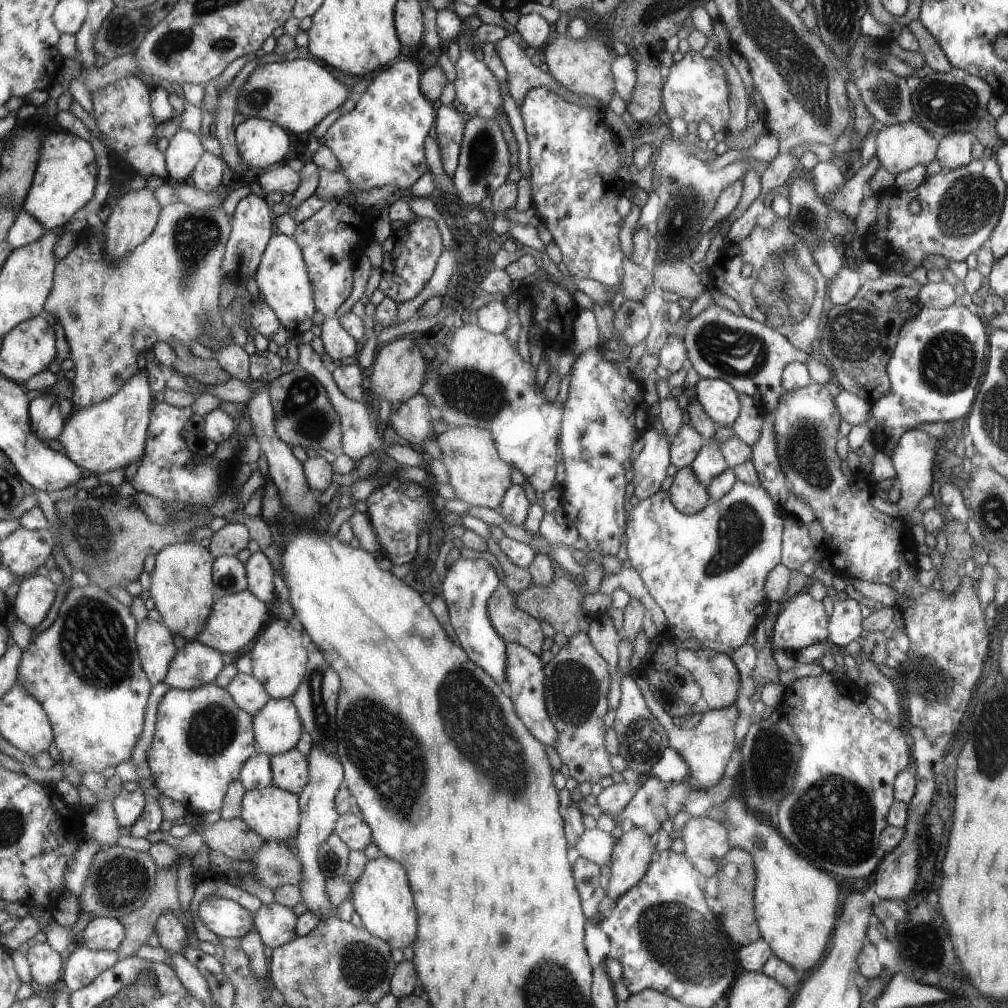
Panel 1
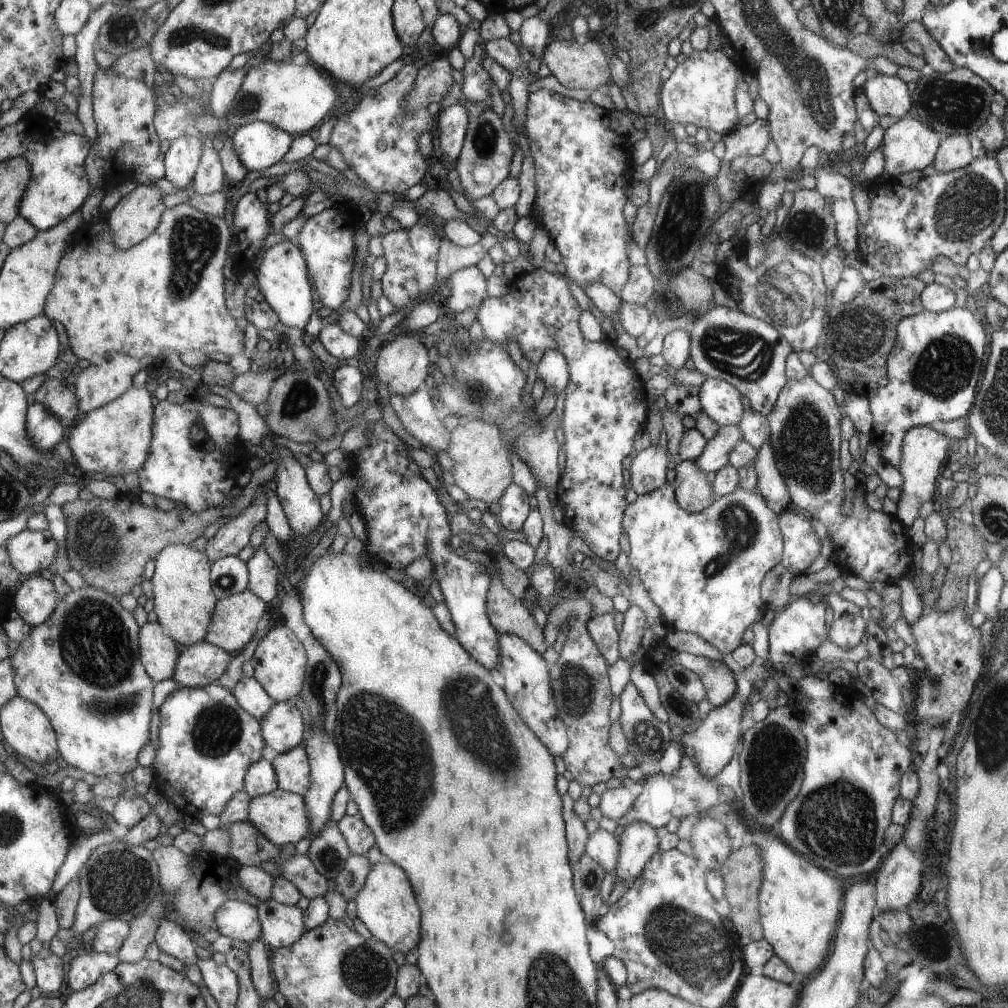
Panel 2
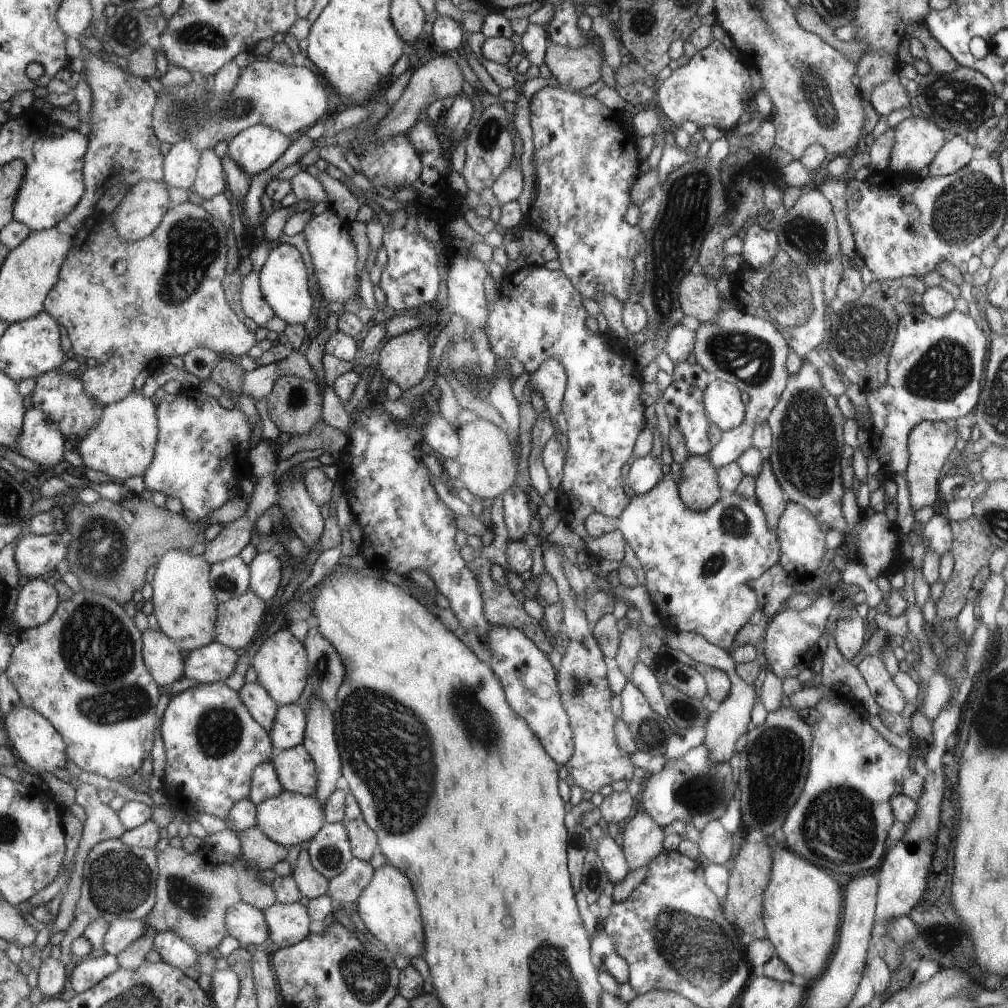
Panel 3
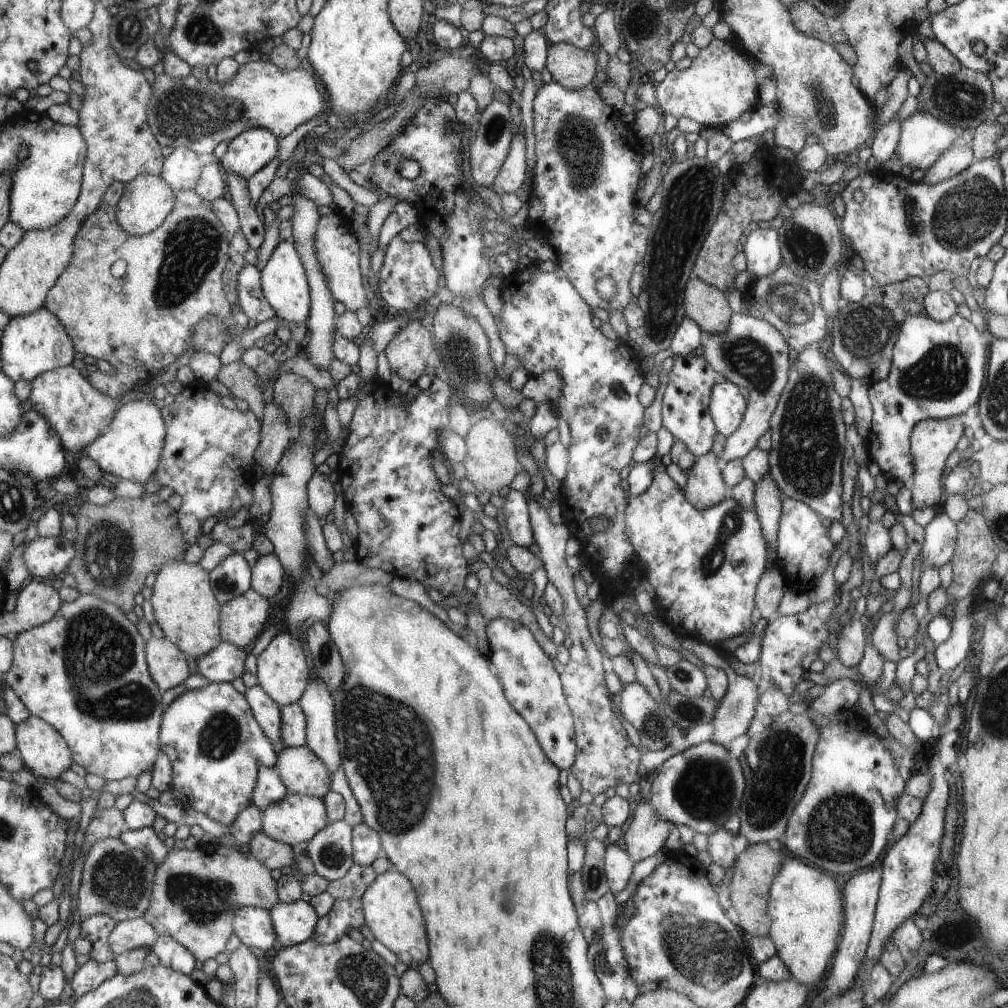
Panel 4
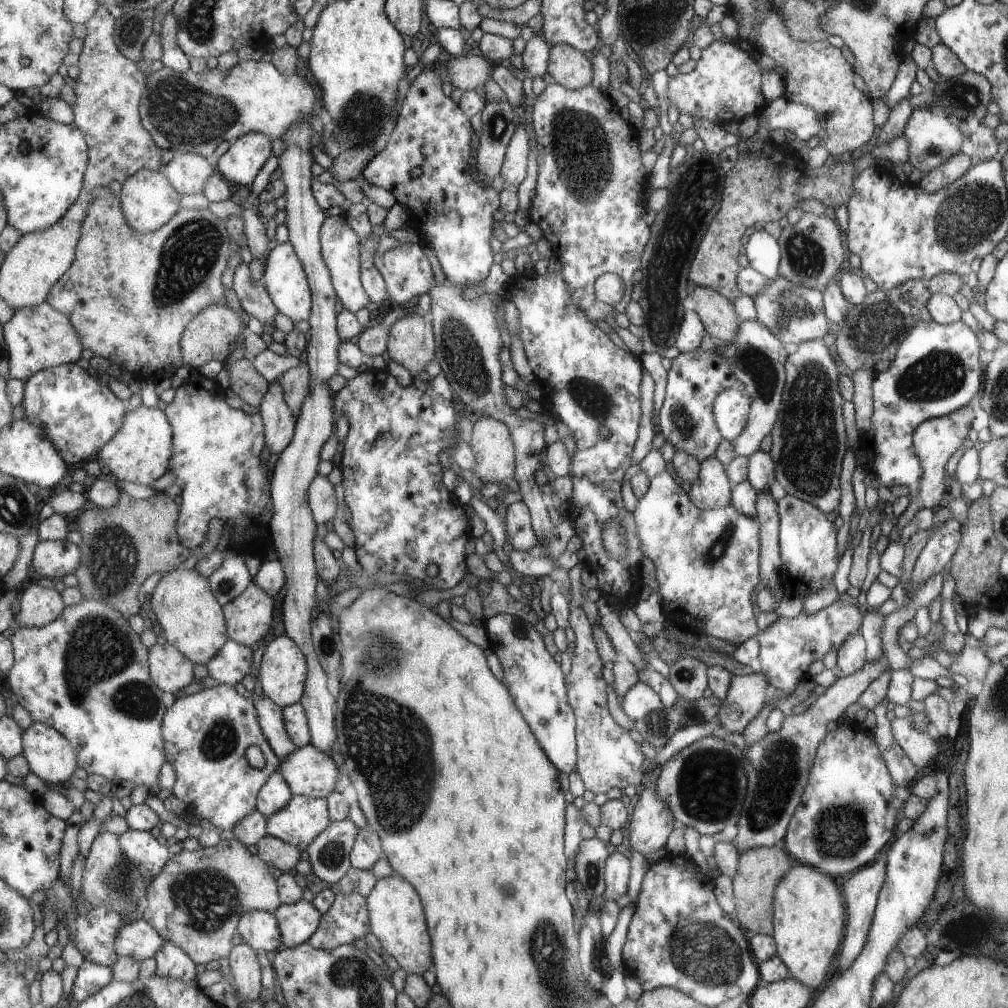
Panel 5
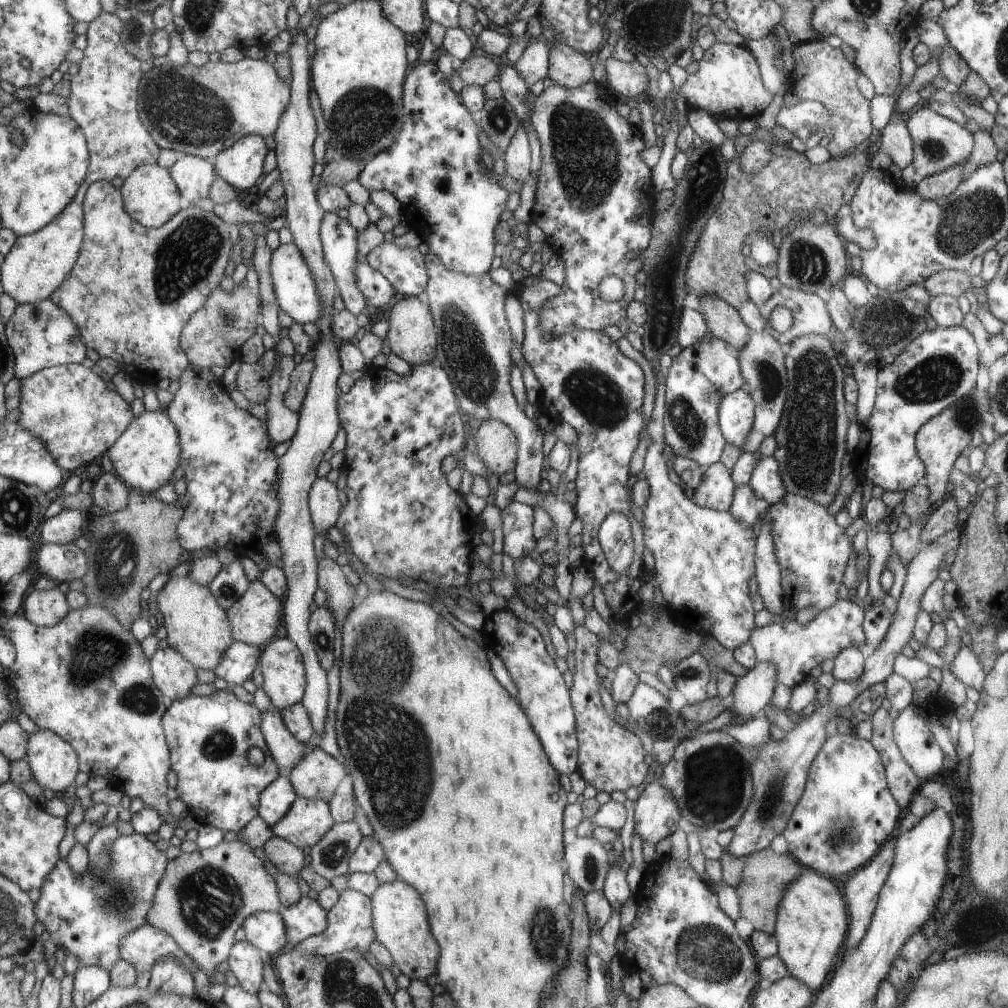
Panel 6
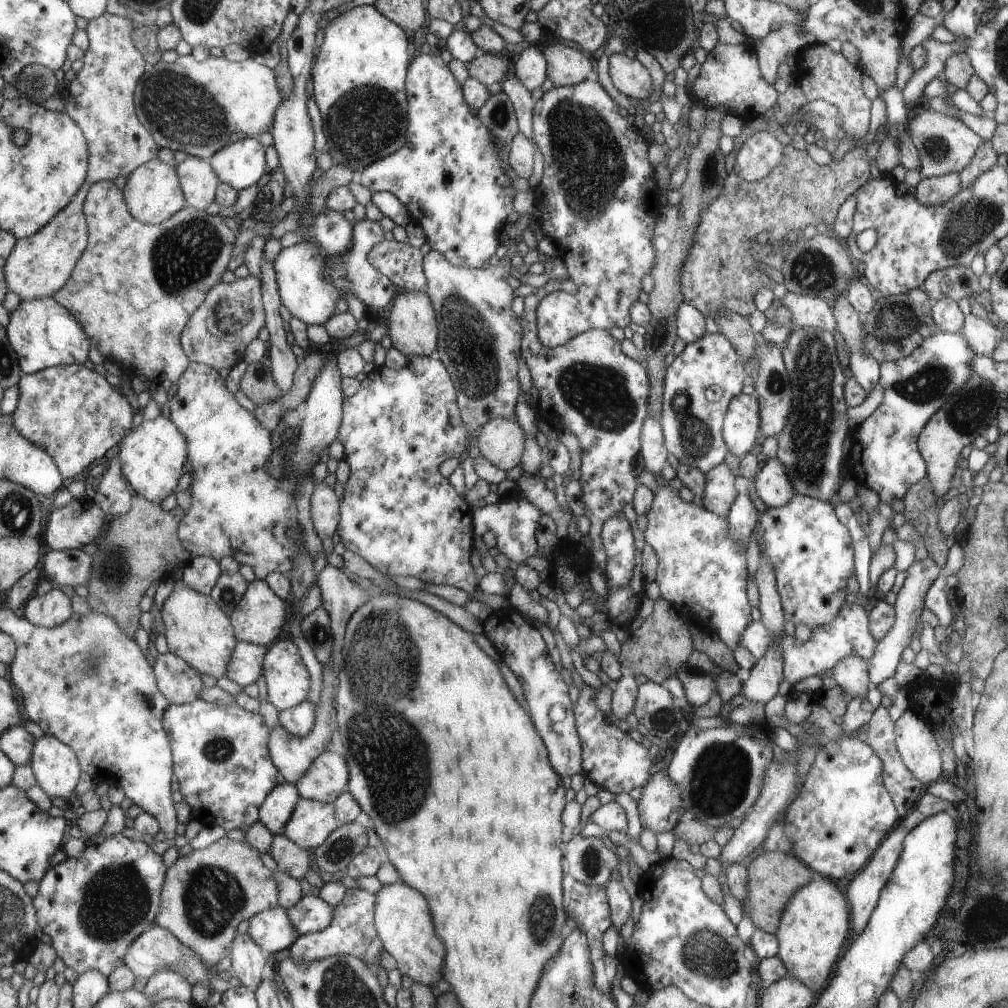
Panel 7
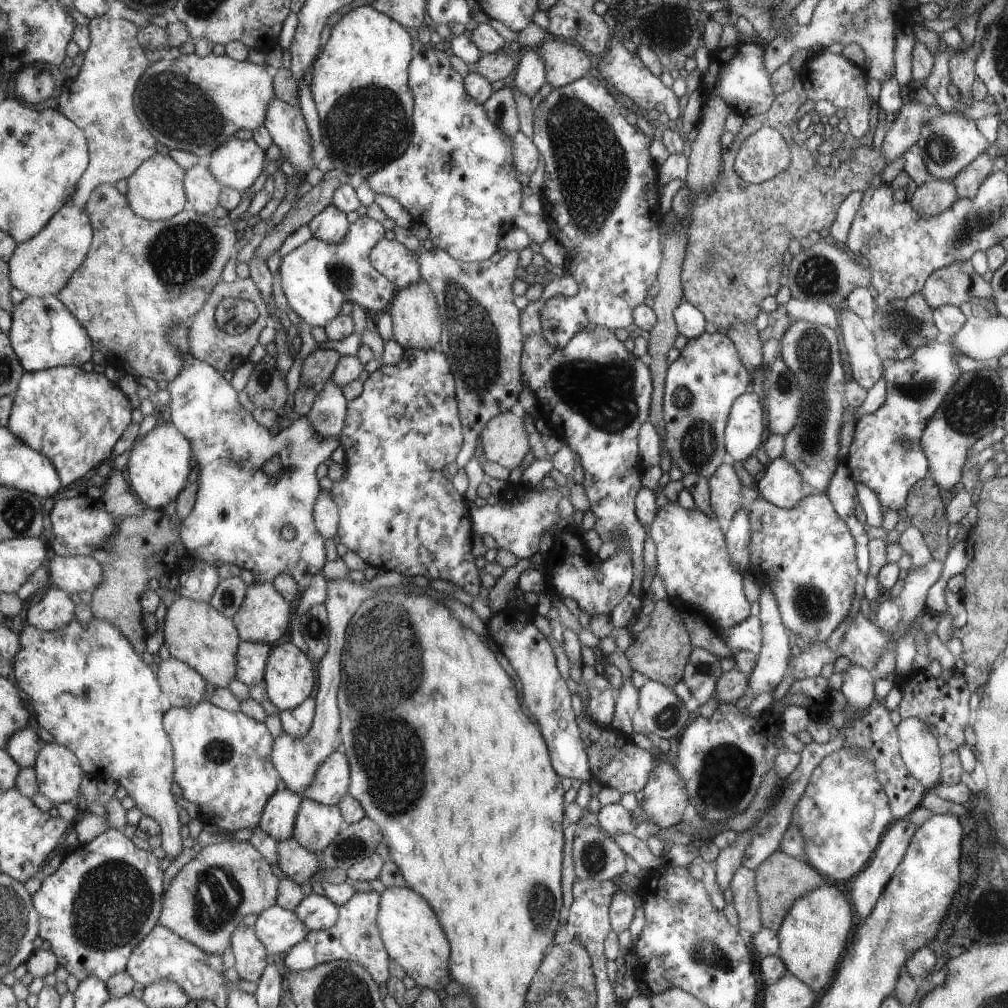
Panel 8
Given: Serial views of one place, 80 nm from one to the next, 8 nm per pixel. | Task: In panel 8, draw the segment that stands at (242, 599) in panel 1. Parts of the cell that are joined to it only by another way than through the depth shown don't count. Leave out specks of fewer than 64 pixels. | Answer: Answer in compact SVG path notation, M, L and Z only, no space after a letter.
M253 582L248 586L247 597L242 605L242 610L235 614L233 622L238 627L239 636L242 641L263 642L273 644L279 638L283 638L290 630L295 605L287 602L283 594L275 590L271 582Z

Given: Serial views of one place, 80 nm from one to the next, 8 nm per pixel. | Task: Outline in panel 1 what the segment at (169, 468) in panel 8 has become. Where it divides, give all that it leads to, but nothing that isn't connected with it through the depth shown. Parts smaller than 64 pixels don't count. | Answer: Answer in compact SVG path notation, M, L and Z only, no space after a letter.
M142 368L131 376L129 382L111 398L89 406L89 408L79 408L69 416L63 433L58 441L64 447L66 454L71 457L76 464L79 464L89 475L93 473L102 474L117 470L117 468L126 469L129 464L143 460L146 454L147 436L149 436L151 425L151 412L155 408L154 392L151 391L147 369Z

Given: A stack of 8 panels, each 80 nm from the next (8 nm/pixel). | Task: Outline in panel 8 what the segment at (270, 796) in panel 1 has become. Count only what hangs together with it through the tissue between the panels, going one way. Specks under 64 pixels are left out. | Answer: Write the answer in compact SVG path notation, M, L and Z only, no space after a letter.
M304 797L293 838L308 850L319 852L326 850L347 826L350 825L343 818L339 805L325 805Z

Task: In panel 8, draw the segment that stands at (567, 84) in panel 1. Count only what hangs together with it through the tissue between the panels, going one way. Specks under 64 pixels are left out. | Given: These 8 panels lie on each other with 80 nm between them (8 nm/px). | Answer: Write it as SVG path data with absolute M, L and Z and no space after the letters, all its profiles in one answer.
M551 40L535 48L545 66L545 81L552 89L566 86L587 75L591 66L587 54L567 42Z

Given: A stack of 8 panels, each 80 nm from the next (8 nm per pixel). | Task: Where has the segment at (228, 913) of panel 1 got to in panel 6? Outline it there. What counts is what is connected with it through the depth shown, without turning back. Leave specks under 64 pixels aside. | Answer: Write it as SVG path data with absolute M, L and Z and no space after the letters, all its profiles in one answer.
M281 911L251 914L246 922L243 922L246 940L259 950L266 952L272 959L272 955L280 954L287 945L286 923L283 922Z

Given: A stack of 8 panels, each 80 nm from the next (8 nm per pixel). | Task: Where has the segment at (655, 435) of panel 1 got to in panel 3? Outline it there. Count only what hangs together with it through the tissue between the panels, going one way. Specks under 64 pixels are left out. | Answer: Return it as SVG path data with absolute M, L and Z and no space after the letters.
M649 454L633 459L630 465L627 473L627 486L633 490L635 495L651 490L663 475L661 465Z

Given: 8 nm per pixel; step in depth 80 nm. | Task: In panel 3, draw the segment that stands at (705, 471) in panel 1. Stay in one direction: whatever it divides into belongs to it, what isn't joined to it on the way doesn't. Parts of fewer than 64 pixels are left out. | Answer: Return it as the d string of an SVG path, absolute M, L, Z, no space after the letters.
M740 308L719 310L713 322L701 322L695 330L693 342L693 355L695 362L713 376L722 381L733 384L741 390L747 400L747 416L742 424L721 431L721 438L713 444L705 458L716 470L724 465L734 462L743 450L751 447L751 432L753 424L766 422L770 417L775 402L786 389L789 376L785 369L785 360L789 346L777 326L767 320L744 314Z

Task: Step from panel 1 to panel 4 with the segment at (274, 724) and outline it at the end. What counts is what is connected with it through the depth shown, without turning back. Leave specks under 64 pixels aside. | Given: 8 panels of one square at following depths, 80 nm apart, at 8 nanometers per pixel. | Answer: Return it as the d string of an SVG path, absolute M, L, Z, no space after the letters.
M292 703L281 707L283 726L281 726L281 740L283 746L301 747L307 745L308 721L301 703Z

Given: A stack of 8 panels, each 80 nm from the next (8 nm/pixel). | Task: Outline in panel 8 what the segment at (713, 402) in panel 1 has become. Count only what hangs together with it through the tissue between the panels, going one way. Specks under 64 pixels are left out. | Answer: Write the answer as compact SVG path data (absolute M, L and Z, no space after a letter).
M751 391L739 396L739 402L731 406L731 418L725 427L727 460L743 462L761 444L763 434L763 408L759 396Z

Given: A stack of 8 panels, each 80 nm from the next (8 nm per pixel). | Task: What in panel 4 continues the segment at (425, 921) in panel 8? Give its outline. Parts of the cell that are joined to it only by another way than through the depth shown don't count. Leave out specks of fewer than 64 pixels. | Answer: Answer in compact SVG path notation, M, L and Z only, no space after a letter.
M396 868L378 874L375 882L365 892L362 902L366 925L375 939L392 951L407 967L418 969L419 964L427 960L427 938L423 928L423 916L419 910L419 898L413 884L409 886L409 878Z

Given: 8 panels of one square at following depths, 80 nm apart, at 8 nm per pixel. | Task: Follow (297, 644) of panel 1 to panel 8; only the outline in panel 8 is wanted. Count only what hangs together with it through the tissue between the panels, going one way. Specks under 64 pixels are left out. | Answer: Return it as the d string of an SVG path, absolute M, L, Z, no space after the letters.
M291 641L285 642L271 652L264 681L267 697L272 704L280 712L292 710L306 702L318 687L317 664L311 662L309 654L297 648Z

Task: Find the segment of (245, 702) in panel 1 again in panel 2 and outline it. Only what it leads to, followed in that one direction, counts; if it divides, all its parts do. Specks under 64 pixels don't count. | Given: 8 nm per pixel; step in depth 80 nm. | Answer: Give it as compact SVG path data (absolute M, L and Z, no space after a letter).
M242 677L232 690L241 707L259 721L277 704L255 677Z

